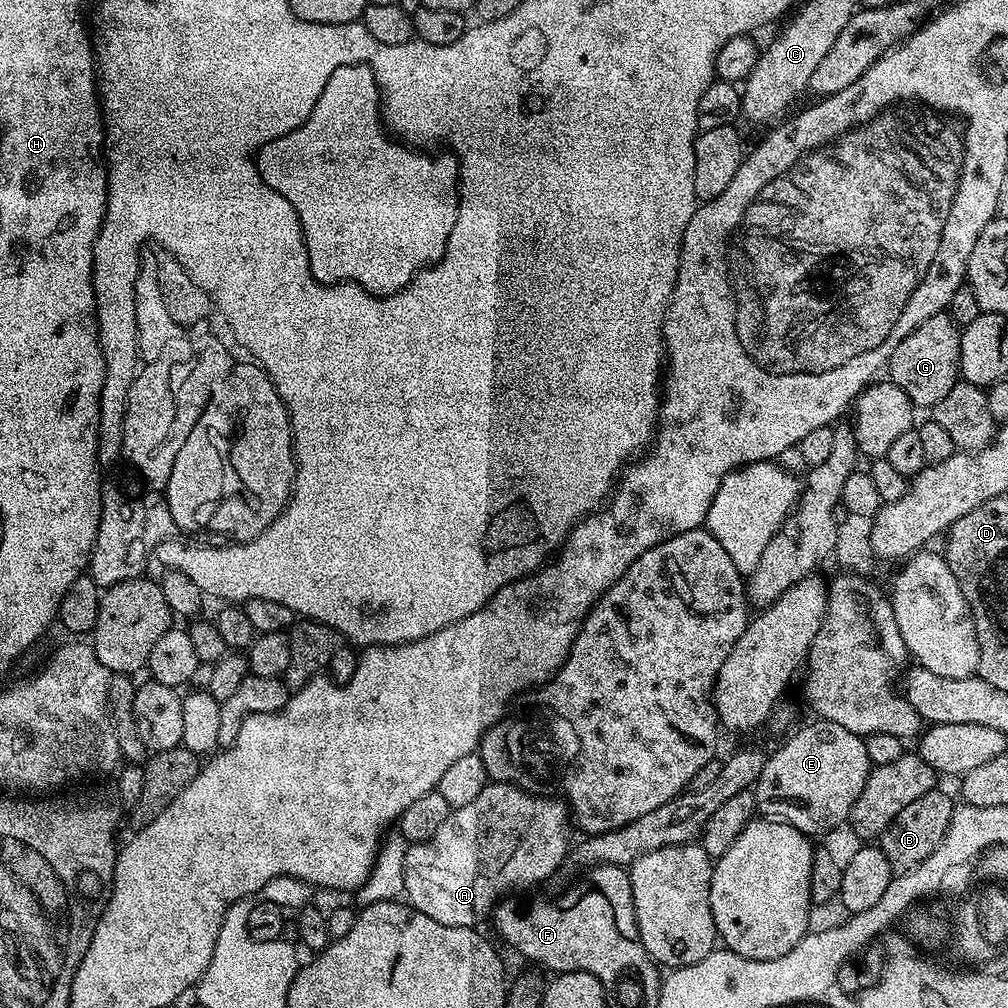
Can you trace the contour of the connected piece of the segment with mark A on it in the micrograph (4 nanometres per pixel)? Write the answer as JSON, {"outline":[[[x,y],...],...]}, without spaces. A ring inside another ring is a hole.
{"outline":[[[489,782],[474,798],[474,802],[468,803],[461,808],[453,808],[452,813],[438,826],[438,834],[434,834],[423,844],[412,844],[406,854],[406,866],[404,867],[404,896],[407,903],[418,909],[422,914],[434,918],[434,922],[442,922],[446,926],[458,926],[459,928],[476,928],[479,920],[491,913],[494,905],[505,895],[507,888],[520,888],[523,884],[536,884],[539,880],[544,880],[547,876],[552,876],[559,870],[560,864],[565,863],[570,851],[568,844],[568,824],[570,828],[570,809],[563,799],[549,798],[547,796],[535,795],[515,784],[502,784],[499,782]]]}

